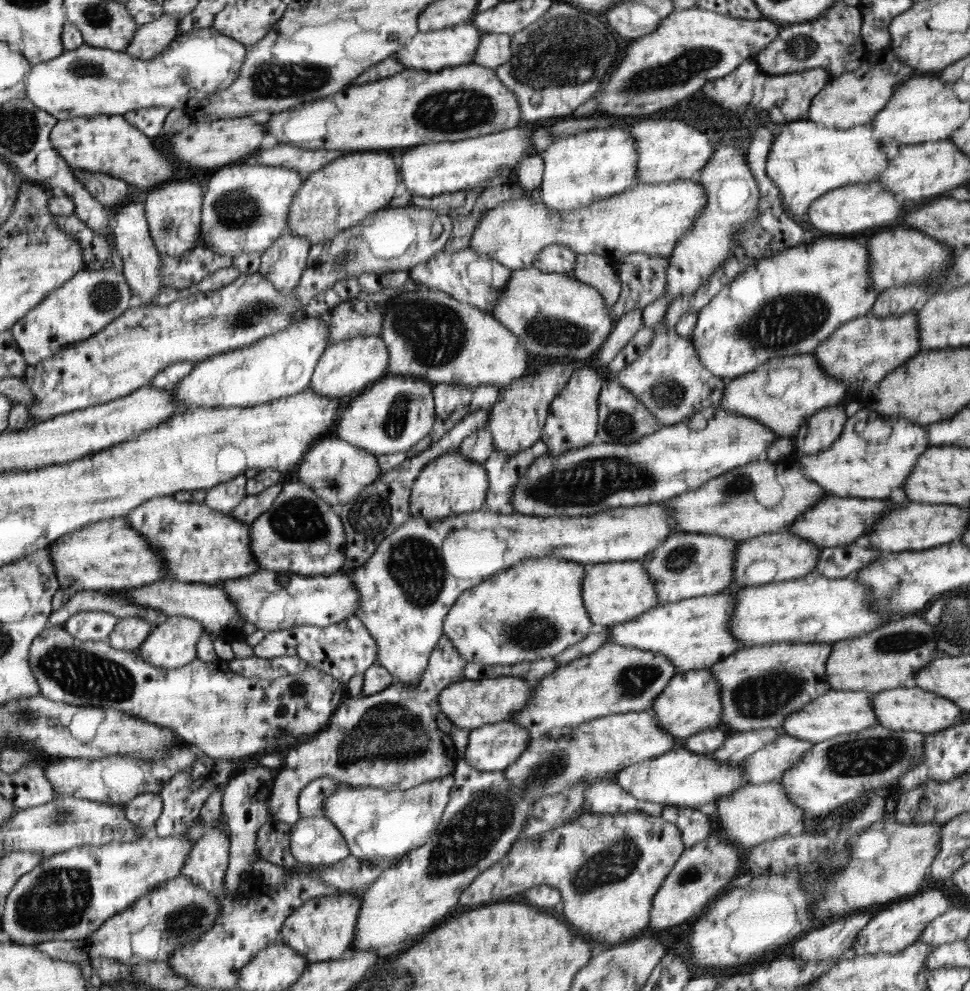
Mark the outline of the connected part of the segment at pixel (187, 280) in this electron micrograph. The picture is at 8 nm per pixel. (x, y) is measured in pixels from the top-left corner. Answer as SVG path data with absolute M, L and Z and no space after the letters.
M197 245L180 256L164 257L164 284L185 289L199 283L217 270L232 267L233 257L218 254L212 247Z

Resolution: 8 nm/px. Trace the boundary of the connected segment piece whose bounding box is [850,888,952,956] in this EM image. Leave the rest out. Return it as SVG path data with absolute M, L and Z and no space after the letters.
M922 890L909 898L898 900L881 908L872 921L860 930L850 949L850 954L875 955L876 953L895 953L919 940L922 931L938 916L952 907L950 900L940 890Z

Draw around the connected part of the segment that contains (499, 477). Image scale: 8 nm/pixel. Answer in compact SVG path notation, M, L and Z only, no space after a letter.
M541 441L534 447L512 456L501 450L492 451L484 464L490 479L490 488L487 490L487 500L483 506L492 512L500 513L500 508L510 503L519 475L528 470L535 458L544 454L547 454L547 447Z

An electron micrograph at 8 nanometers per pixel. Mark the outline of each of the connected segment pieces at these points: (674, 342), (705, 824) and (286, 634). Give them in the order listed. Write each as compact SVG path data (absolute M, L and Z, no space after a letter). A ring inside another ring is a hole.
M666 318L660 320L654 330L654 339L646 352L619 372L616 379L631 389L645 408L655 413L662 426L671 426L705 411L708 407L718 407L725 391L725 380L706 370L696 354L690 339L682 338L675 327L666 327Z
M672 806L671 808L665 807L663 813L663 820L672 822L679 827L679 831L683 835L685 849L692 848L713 833L710 816L702 814L697 809L682 810L682 807ZM676 812L696 812L696 818L677 818L674 817Z
M355 614L326 627L302 625L281 631L265 631L263 640L252 648L260 658L297 656L312 668L321 669L346 684L354 674L363 675L369 666L376 664L378 652L377 642Z

